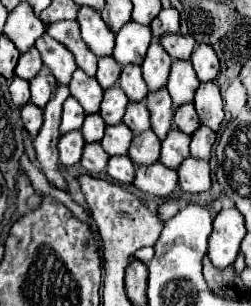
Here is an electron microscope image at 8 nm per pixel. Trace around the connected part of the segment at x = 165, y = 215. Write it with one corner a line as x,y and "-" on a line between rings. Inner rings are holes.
168,199
168,201
164,201
164,203
158,207
158,211
160,211
160,215
162,215
160,219
166,221
166,219
174,217
180,207
182,207
182,201
180,201
180,199

